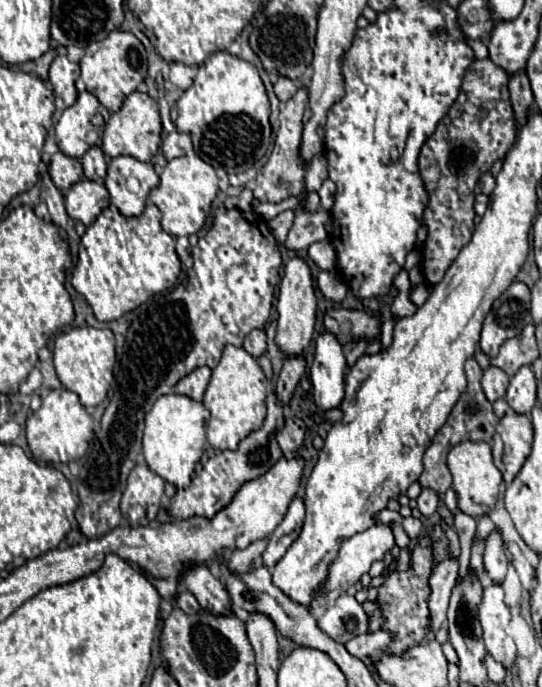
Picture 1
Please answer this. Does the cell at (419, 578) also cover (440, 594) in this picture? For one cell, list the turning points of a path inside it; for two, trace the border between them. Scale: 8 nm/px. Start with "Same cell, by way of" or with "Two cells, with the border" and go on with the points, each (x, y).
Two cells, with the border (427, 640), (428, 635), (430, 635), (430, 608), (428, 603), (431, 595), (431, 587), (429, 584), (429, 580), (432, 576), (432, 572)

